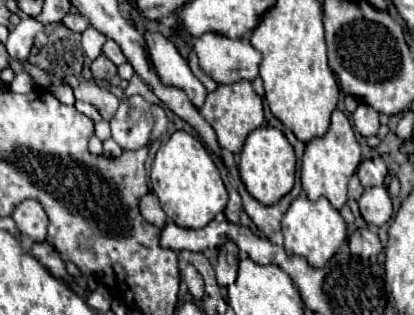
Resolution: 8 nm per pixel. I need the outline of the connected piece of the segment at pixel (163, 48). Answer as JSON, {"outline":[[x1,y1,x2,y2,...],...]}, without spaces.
{"outline":[[143,30,145,40,149,44,149,54,151,54,151,62,159,74,159,78,169,84,169,86,177,86,181,90,187,92,189,100,201,108,205,98,207,98,207,90,205,86,193,76,189,64,181,58,179,50,175,48,175,44,161,36,161,34,151,34,147,30]]}

